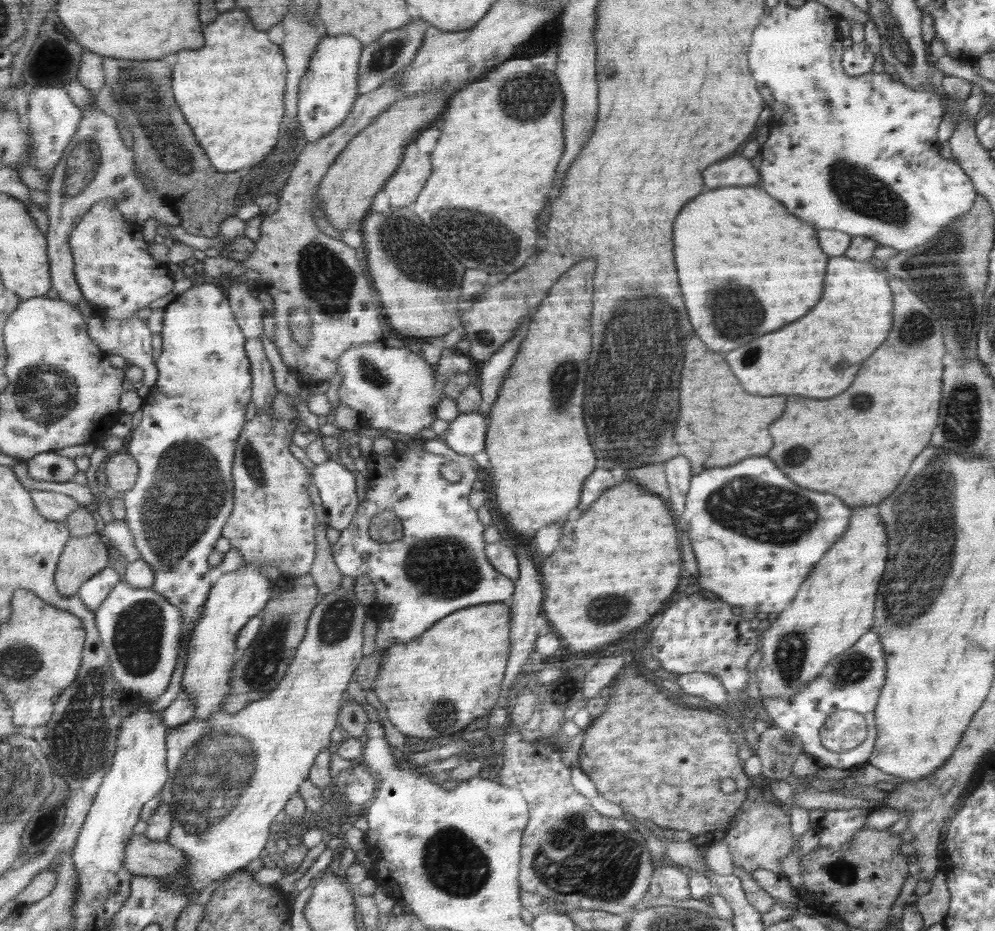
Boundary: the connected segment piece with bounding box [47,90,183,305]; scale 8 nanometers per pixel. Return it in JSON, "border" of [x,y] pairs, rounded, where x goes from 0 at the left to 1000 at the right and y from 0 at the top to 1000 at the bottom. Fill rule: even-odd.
{"border":[[[91,98],[93,111],[85,118],[84,127],[80,132],[80,142],[74,146],[72,155],[64,163],[56,187],[51,193],[49,271],[51,275],[51,290],[54,309],[60,316],[60,321],[72,323],[78,328],[85,320],[83,309],[77,301],[76,282],[71,265],[71,256],[83,234],[90,229],[95,220],[107,214],[117,214],[119,224],[128,232],[128,235],[139,242],[156,234],[164,240],[181,243],[183,232],[169,222],[160,208],[149,206],[145,194],[137,189],[137,163],[127,157],[119,131],[115,125],[110,125],[94,110],[94,99]]]}

